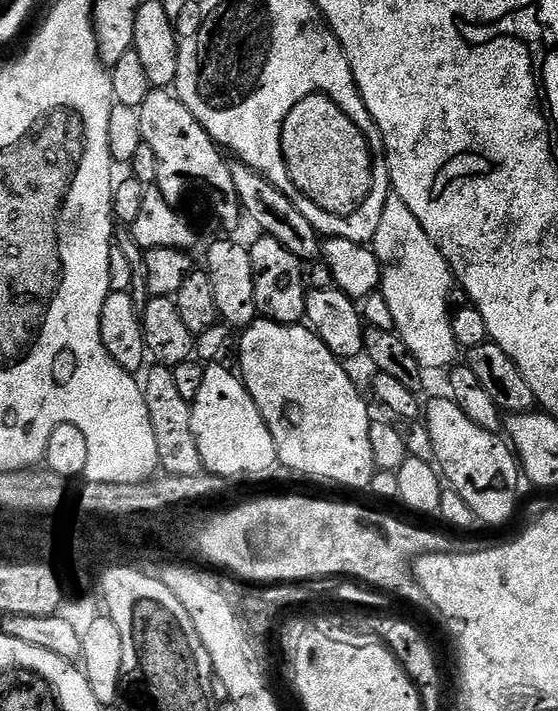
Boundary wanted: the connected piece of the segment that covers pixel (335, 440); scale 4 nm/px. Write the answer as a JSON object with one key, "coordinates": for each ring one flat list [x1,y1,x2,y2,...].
{"coordinates":[[257,318,239,336,238,375,250,398,254,398,274,438,277,461,292,474,301,472,304,476,333,480,334,483,345,484,348,488,367,489,378,472,374,462,374,450,370,450,370,426,374,420,373,417,368,417,368,404,364,401,363,394,356,389,355,382,348,377,348,372,344,369,347,367,303,323,279,324]]}

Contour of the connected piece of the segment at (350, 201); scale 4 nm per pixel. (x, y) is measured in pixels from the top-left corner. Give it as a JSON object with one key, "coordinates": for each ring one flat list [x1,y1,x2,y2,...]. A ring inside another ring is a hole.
{"coordinates":[[324,93,308,95,291,108,282,126,282,152,287,172,298,190,306,194,308,200,314,202,322,210,339,217,348,217,369,196,372,189,372,147,368,143,367,133,358,130,357,124,342,111,339,104,333,102]]}

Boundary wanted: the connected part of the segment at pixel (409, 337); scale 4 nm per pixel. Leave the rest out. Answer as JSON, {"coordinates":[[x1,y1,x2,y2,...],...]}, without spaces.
{"coordinates":[[395,194,386,198,378,234,374,234,370,247,380,263,379,291,390,306,390,314,394,314,396,335,406,342,406,350,414,354,421,368,451,369,458,353,448,308,448,295,454,289,452,267,434,246,430,234,422,230,422,222,410,214,410,206]]}

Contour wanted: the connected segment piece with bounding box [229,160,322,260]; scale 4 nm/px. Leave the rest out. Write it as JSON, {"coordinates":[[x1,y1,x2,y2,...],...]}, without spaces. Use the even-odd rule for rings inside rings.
{"coordinates":[[234,160,229,163,231,178,234,181,235,192,238,194,240,208,260,228,263,235,270,236,289,252,301,260,315,259,322,248,321,237,306,216,277,187,252,167],[316,255,316,257,314,257]]}

